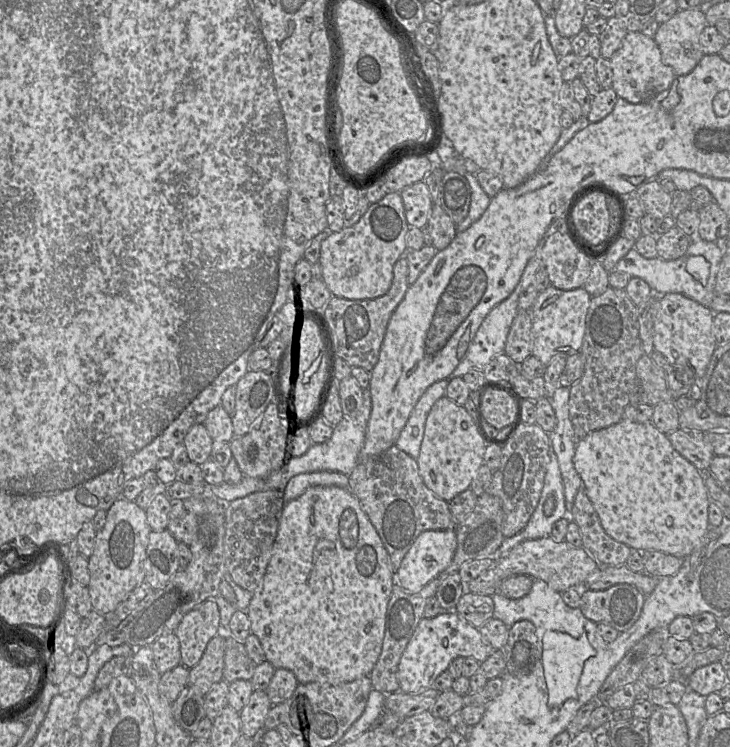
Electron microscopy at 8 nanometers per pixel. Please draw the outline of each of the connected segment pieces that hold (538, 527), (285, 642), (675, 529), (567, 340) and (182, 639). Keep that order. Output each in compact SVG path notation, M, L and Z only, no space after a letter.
M550 451L550 460L547 465L540 501L525 528L518 534L503 540L498 550L500 558L526 540L549 537L555 522L567 517L568 513L569 508L564 496L558 460L554 452Z
M339 486L310 487L298 498L287 502L282 511L267 572L262 586L253 592L253 598L247 609L252 634L259 638L265 651L266 660L276 669L284 668L293 672L299 684L339 685L352 682L361 677L369 676L380 656L385 635L387 606L394 584L394 571L389 554L376 528L350 489Z
M621 420L589 433L577 442L573 464L582 479L582 489L591 500L605 532L632 550L655 550L685 558L699 545L710 527L710 496L705 473L681 456L668 436L651 422Z
M550 286L539 293L530 309L532 317L532 354L548 365L556 357L568 357L581 351L586 316L592 296L584 288L562 290Z
M214 599L195 606L174 631L179 639L181 664L194 667L201 659L208 642L221 632L220 611Z

